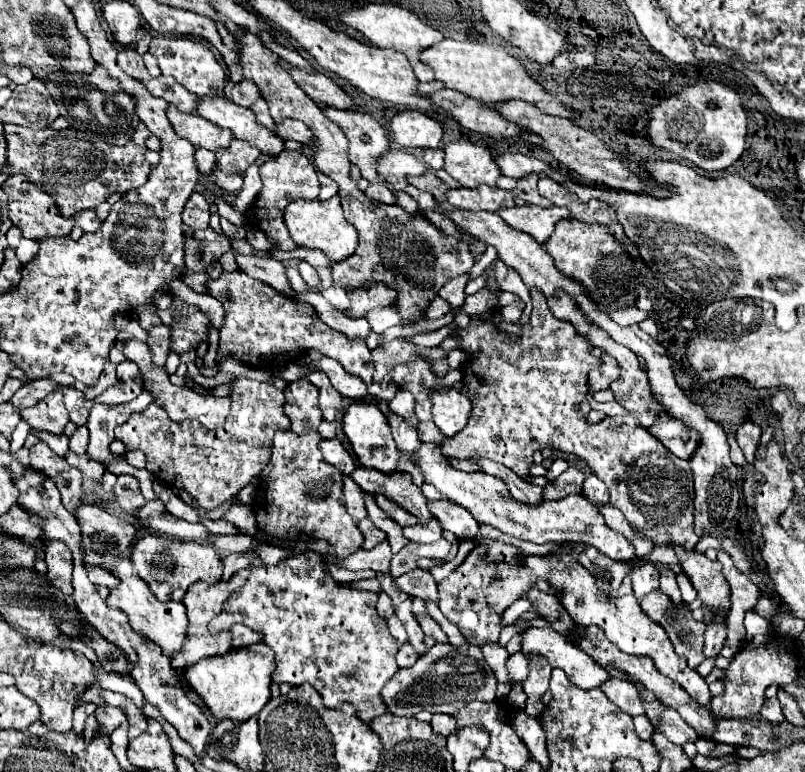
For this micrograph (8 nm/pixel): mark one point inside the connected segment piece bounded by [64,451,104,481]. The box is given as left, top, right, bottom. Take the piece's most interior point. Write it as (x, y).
(93, 469)

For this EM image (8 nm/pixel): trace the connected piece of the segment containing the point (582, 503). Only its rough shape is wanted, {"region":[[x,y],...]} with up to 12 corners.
{"region":[[422,443],[424,481],[478,523],[532,543],[582,541],[612,559],[636,557],[582,495],[514,499],[488,473],[450,467]]}

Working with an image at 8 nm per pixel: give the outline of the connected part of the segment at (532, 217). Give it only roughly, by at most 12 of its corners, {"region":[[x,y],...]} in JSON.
{"region":[[524,205],[498,215],[544,243],[556,221],[570,219],[566,207]]}

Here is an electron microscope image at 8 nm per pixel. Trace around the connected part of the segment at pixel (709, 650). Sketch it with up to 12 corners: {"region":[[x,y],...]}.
{"region":[[726,617],[710,619],[706,629],[706,657],[718,657],[726,643]]}

